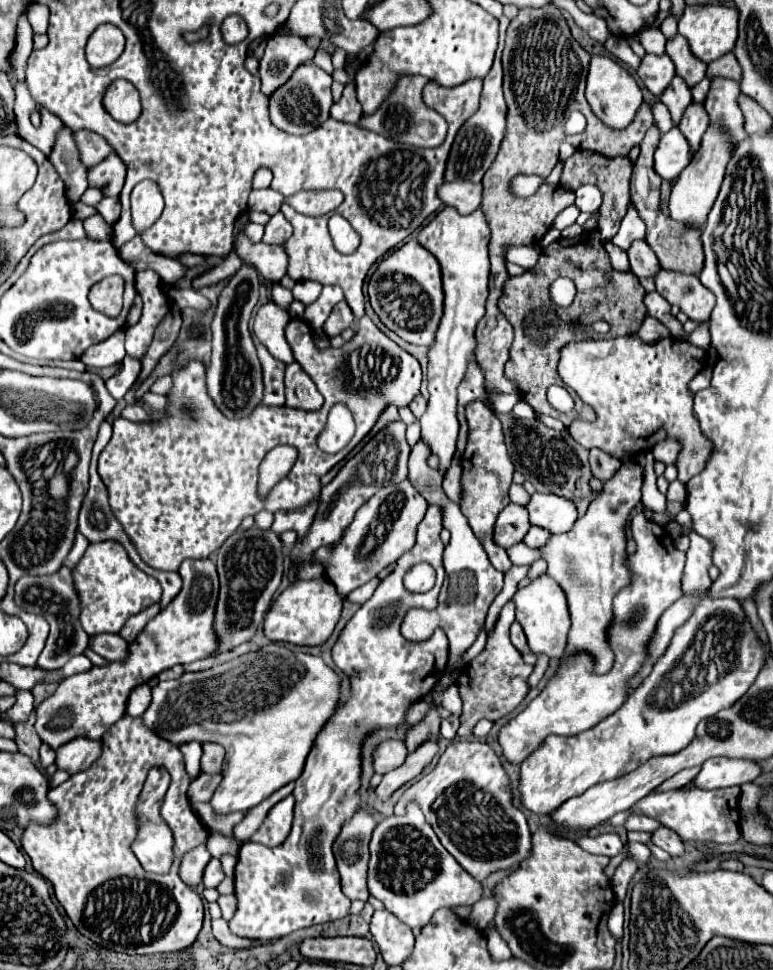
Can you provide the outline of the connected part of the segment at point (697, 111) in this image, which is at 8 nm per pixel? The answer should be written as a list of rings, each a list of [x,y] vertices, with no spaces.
[[[692,102],[692,106],[686,108],[684,112],[684,118],[680,122],[680,132],[684,134],[684,138],[688,140],[690,144],[690,154],[694,156],[696,150],[700,148],[700,140],[708,128],[708,118],[706,118],[706,110],[702,104],[696,104]]]

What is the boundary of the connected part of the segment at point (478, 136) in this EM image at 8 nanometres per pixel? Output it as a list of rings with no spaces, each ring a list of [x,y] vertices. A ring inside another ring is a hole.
[[[502,15],[499,18],[499,42],[495,53],[494,62],[488,72],[488,76],[484,78],[484,88],[482,88],[482,98],[480,98],[480,108],[478,112],[464,122],[464,126],[458,130],[456,142],[452,144],[448,162],[446,162],[446,182],[452,180],[470,180],[470,182],[480,182],[484,172],[490,168],[492,160],[496,158],[504,128],[506,128],[506,102],[502,96],[502,51],[505,44],[506,30],[509,26],[510,20]]]

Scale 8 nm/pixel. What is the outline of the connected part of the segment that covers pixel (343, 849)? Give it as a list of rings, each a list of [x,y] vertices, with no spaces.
[[[366,812],[358,814],[342,828],[334,842],[334,856],[338,872],[342,876],[342,892],[350,900],[368,900],[368,842],[376,820]]]

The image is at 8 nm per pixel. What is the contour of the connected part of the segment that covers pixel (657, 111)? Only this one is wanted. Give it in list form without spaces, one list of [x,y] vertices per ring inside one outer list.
[[[652,102],[652,114],[654,114],[654,124],[658,126],[660,134],[666,134],[666,130],[671,130],[673,123],[670,122],[670,112],[662,102]]]

